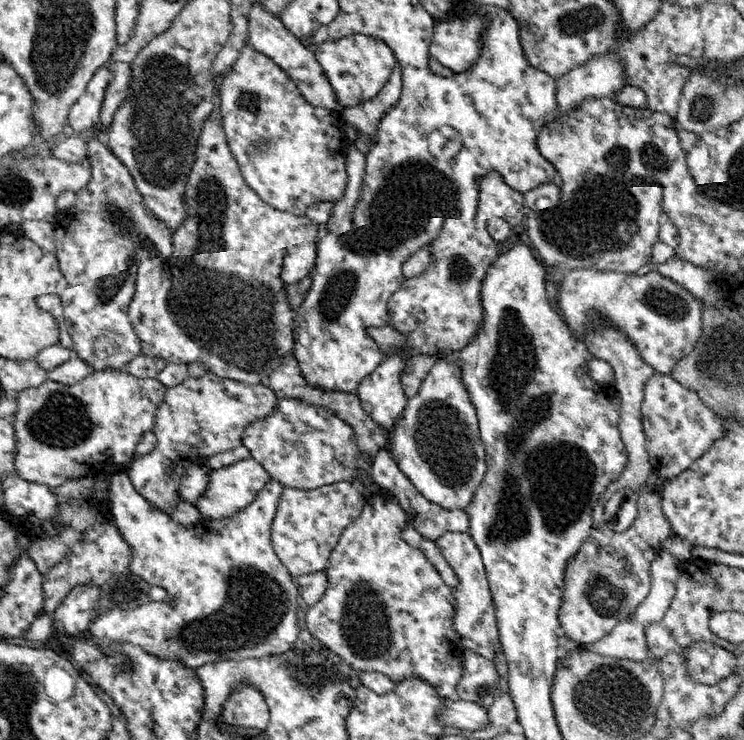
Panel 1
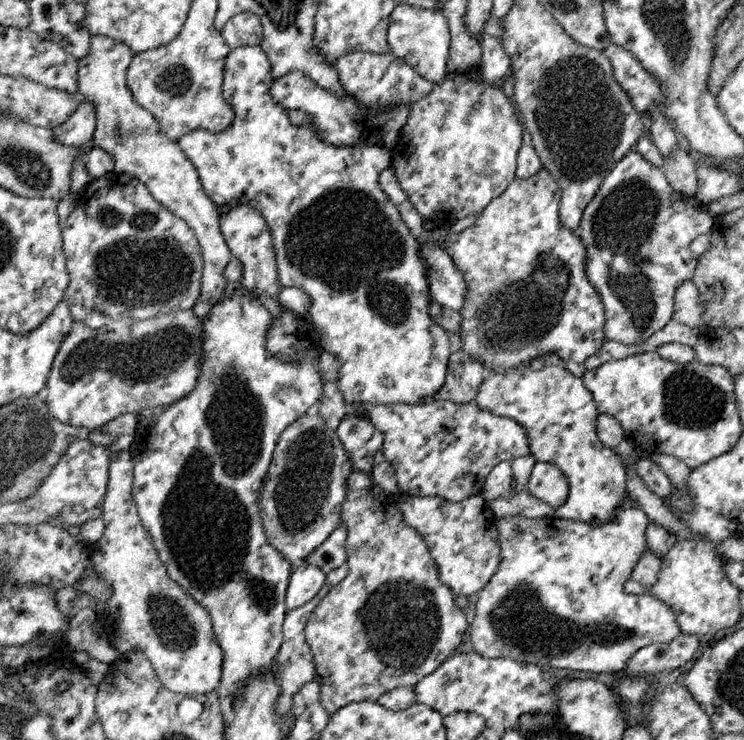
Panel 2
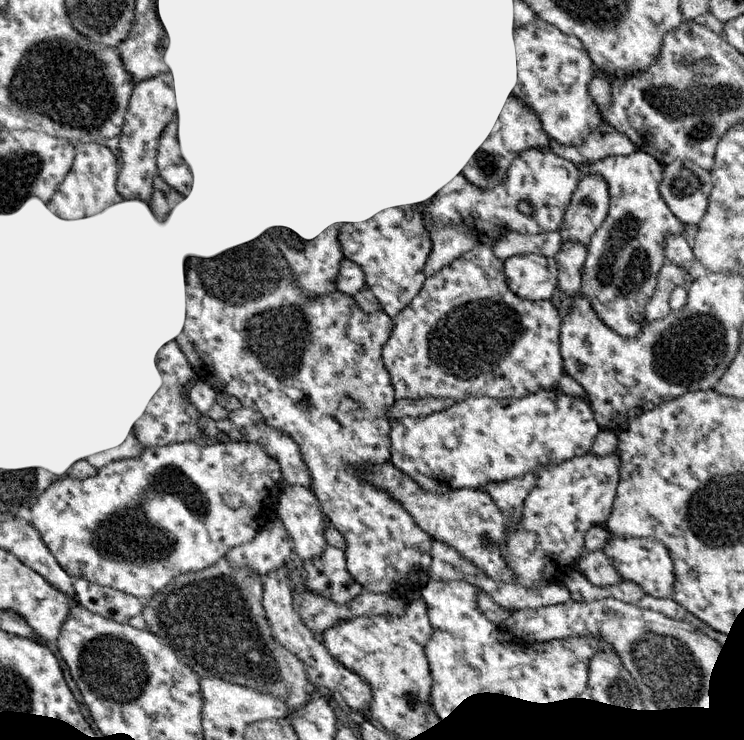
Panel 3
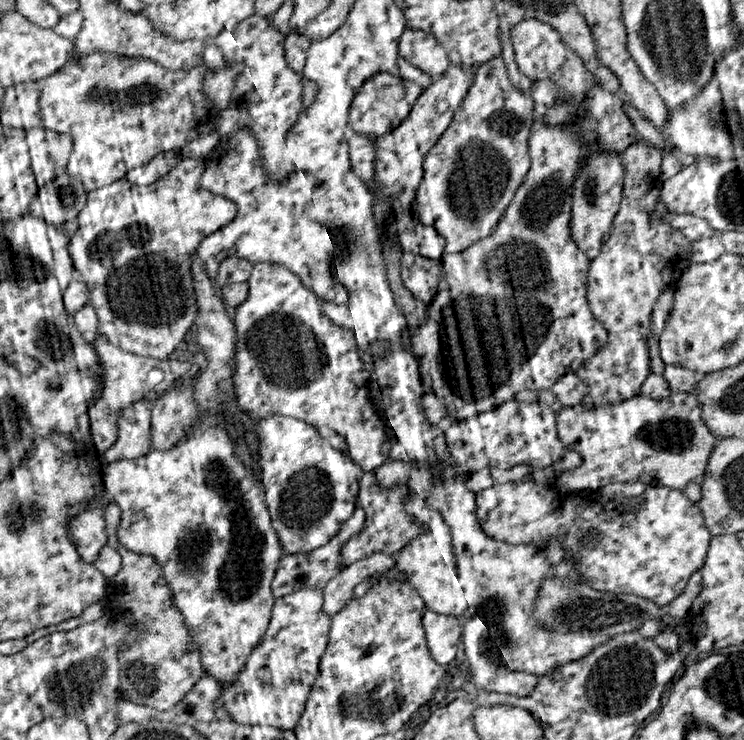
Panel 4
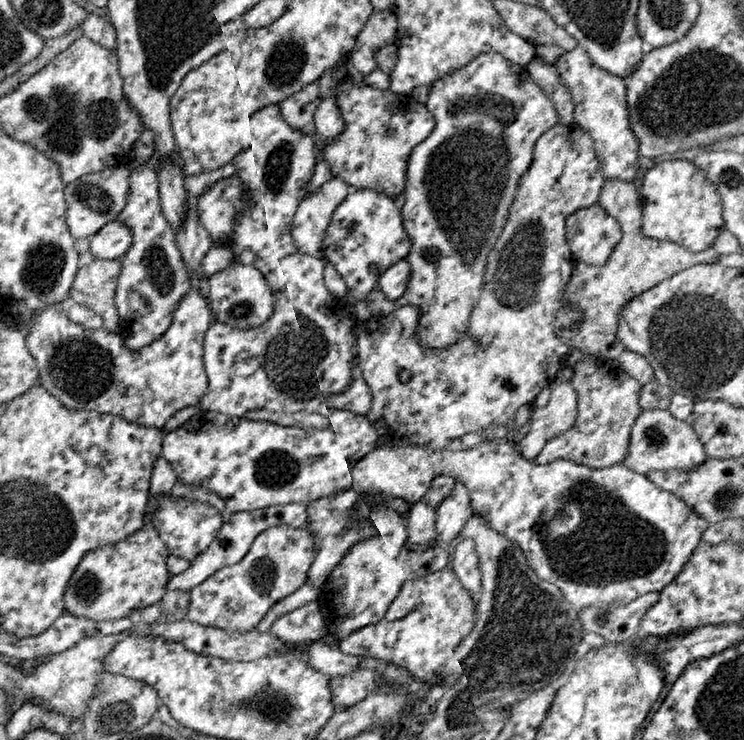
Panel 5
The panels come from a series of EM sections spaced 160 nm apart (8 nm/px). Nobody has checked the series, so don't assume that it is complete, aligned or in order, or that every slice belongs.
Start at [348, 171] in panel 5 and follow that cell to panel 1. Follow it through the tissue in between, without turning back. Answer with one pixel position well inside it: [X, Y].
[358, 66]

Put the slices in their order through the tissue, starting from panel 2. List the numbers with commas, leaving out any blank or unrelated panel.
2, 1, 4, 3, 5

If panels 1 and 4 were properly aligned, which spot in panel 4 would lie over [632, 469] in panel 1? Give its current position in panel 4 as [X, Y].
[114, 539]

